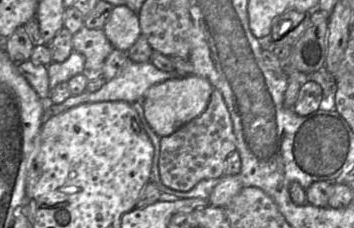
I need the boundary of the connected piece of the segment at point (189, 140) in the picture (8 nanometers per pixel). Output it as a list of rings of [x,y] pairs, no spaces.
[[[213,89],[209,103],[197,118],[173,134],[161,138],[159,174],[162,182],[176,191],[188,191],[204,179],[220,179],[225,175],[228,156],[236,150],[233,123],[222,93]]]

